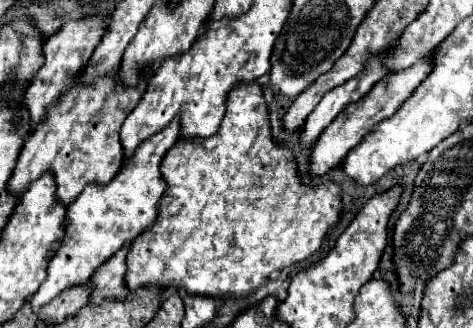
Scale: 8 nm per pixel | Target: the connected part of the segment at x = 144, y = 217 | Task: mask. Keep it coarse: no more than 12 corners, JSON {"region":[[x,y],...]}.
{"region":[[180,122],[68,206],[36,312],[156,220]]}

